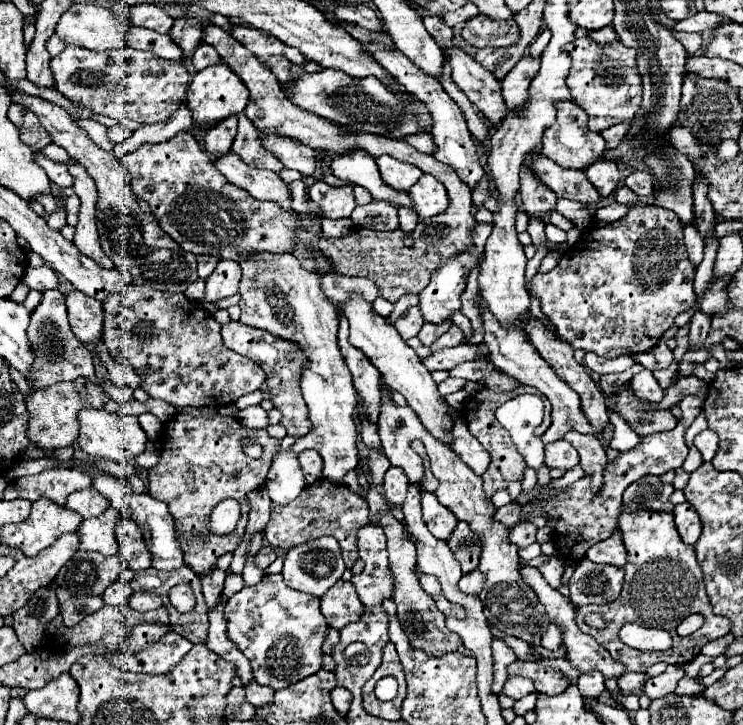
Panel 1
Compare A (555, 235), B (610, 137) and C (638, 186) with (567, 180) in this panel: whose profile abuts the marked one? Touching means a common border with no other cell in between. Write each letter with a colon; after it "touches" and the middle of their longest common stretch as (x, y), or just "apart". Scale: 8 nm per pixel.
A: apart
B: apart
C: apart

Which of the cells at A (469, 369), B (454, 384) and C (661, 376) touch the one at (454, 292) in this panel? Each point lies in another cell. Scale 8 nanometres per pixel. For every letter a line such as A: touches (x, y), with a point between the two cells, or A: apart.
A: apart
B: apart
C: apart

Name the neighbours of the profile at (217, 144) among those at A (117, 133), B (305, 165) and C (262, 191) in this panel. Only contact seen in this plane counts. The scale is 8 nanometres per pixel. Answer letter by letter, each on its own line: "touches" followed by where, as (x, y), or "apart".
A: apart
B: apart
C: touches (224, 154)

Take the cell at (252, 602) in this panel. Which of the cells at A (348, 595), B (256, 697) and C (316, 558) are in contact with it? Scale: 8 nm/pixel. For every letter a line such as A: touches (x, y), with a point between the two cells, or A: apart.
A: touches (322, 613)
B: touches (264, 685)
C: touches (297, 589)

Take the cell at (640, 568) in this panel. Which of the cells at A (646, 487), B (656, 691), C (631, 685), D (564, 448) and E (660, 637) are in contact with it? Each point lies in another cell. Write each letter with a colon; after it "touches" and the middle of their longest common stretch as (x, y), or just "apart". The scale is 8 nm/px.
A: touches (650, 509)
B: touches (676, 665)
C: touches (635, 671)
D: apart
E: touches (645, 626)

